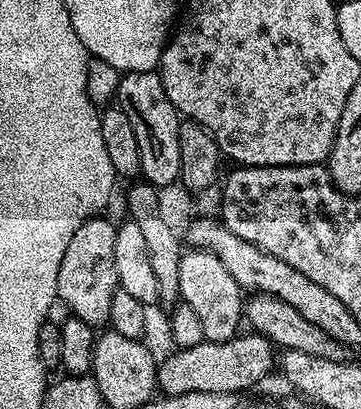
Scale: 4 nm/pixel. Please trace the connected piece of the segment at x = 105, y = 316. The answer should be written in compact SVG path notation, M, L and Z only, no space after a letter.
M97 215L70 238L66 255L62 255L62 267L58 267L56 295L59 304L65 305L71 316L82 319L82 323L93 327L104 327L110 319L110 299L118 287L118 271L114 271L114 235L116 225L108 222L104 215Z

